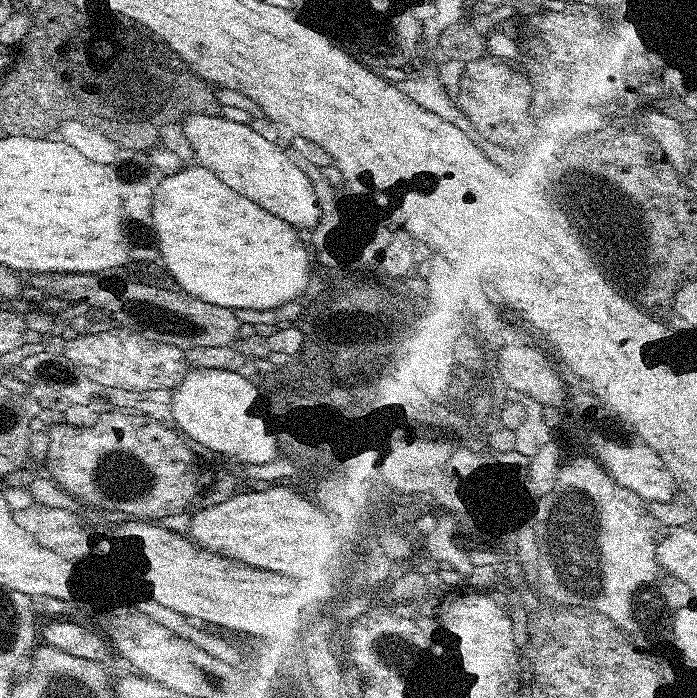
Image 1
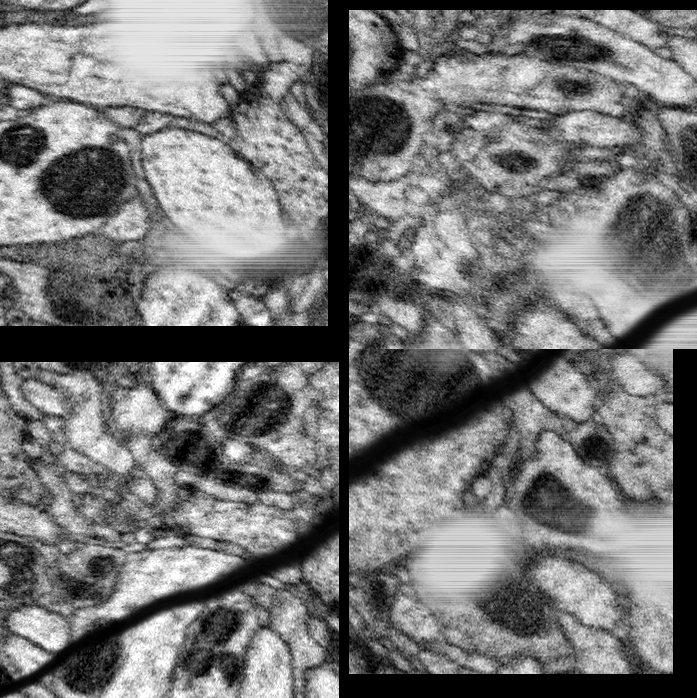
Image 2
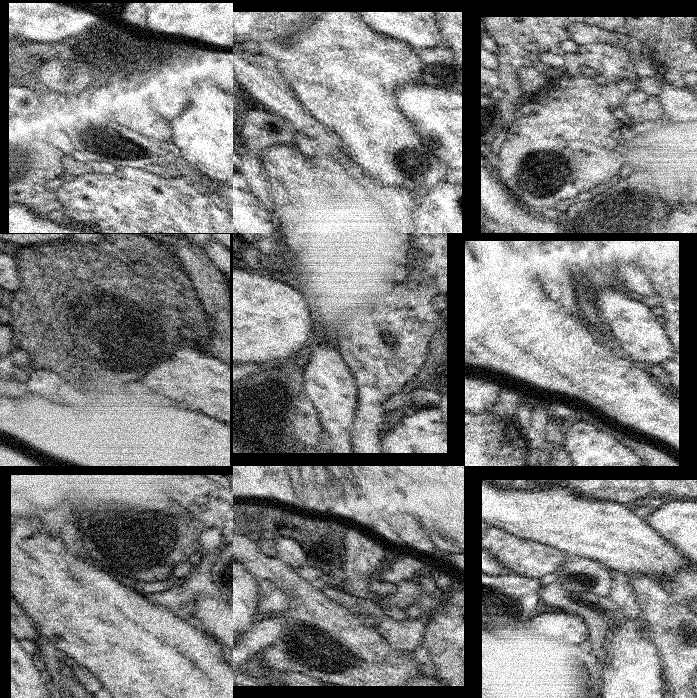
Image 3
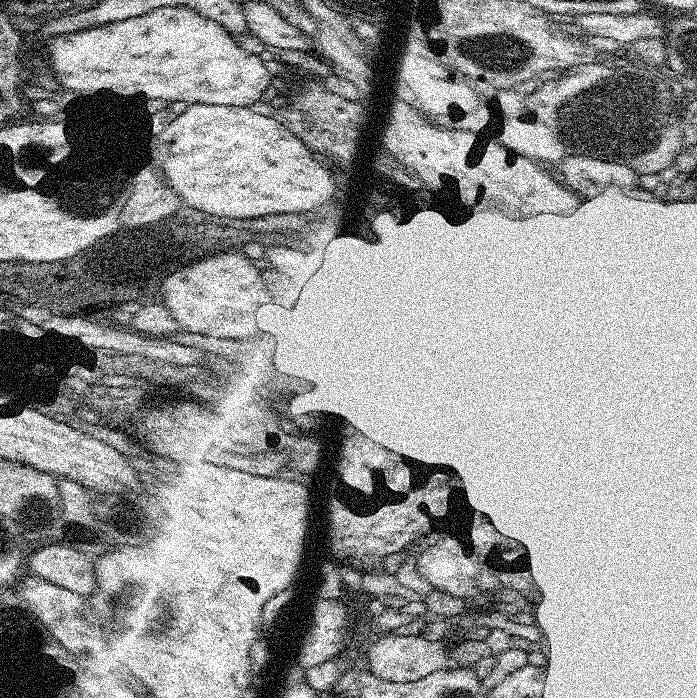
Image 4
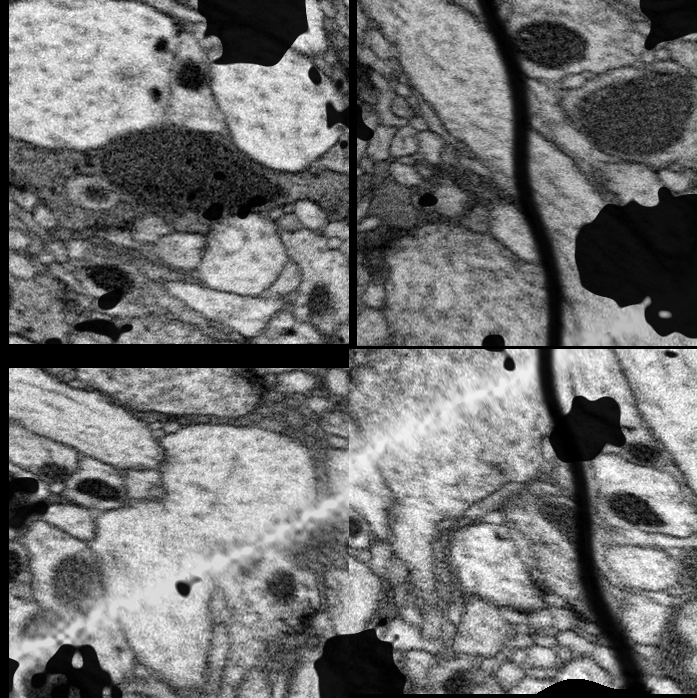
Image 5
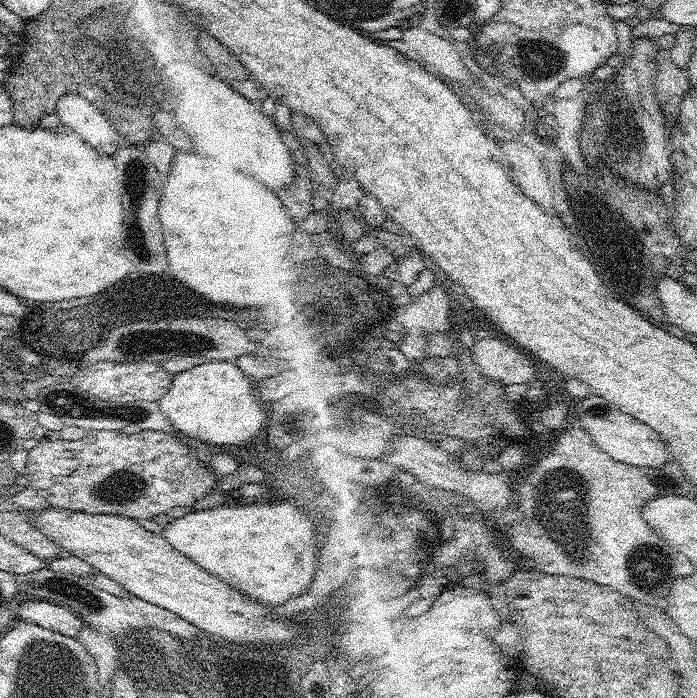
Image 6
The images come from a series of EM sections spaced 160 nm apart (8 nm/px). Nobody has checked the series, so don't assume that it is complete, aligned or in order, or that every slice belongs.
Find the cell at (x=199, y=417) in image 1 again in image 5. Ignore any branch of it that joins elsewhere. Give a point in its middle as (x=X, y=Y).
(x=244, y=255)

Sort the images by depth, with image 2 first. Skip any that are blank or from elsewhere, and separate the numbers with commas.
2, 4, 5, 3, 6, 1

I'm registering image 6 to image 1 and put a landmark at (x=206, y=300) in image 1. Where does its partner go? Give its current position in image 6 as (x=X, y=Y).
(x=208, y=314)

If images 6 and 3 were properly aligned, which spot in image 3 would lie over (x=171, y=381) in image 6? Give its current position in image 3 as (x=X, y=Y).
(x=186, y=125)

